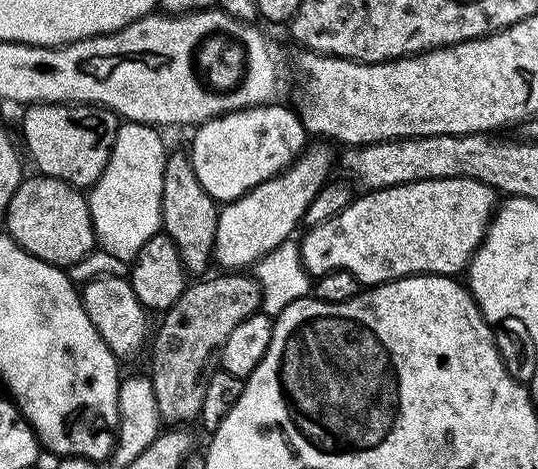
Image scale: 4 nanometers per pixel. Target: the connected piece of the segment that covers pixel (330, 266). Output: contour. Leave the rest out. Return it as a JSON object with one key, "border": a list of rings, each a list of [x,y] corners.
{"border":[[[426,179],[385,189],[373,189],[359,194],[334,219],[308,229],[301,239],[298,252],[300,264],[313,278],[341,269],[361,281],[361,286],[385,285],[403,277],[418,277],[434,273],[438,277],[456,277],[467,270],[476,248],[484,241],[484,232],[492,222],[498,204],[498,194],[478,179]]]}

